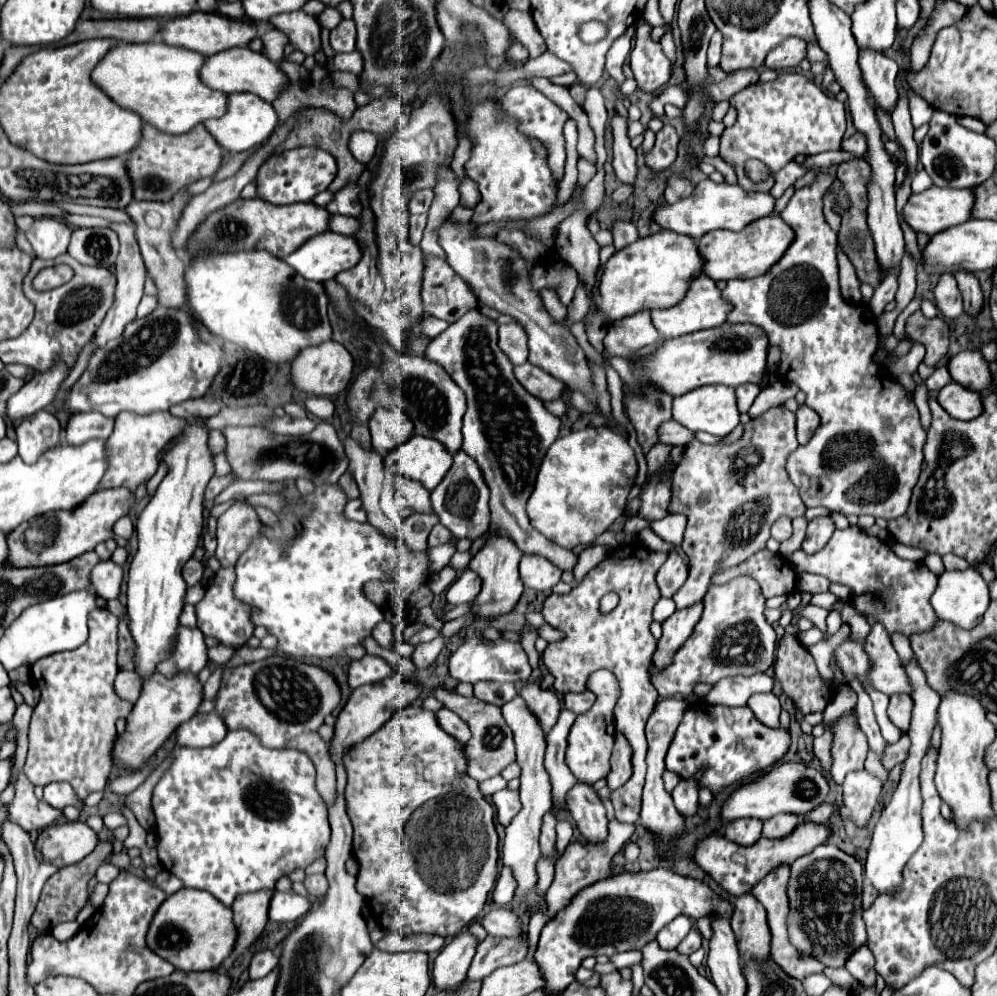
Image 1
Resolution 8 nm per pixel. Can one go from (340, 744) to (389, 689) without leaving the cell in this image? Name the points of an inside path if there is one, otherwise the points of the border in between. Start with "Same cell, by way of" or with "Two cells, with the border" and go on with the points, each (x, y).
Same cell, by way of (344, 742), (369, 720)

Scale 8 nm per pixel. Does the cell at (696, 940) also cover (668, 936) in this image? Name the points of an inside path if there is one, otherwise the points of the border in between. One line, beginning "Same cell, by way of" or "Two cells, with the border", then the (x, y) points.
Two cells, with the border (677, 950), (677, 947), (680, 945), (680, 942), (682, 942), (682, 940), (684, 940), (684, 938), (694, 928)

